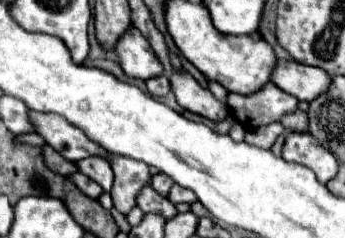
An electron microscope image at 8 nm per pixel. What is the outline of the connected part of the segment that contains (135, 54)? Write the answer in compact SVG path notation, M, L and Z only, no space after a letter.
M137 27L127 29L119 37L119 41L115 45L115 53L117 53L121 69L129 77L147 81L149 77L163 73L163 65L159 63L149 41L141 35L141 31Z

